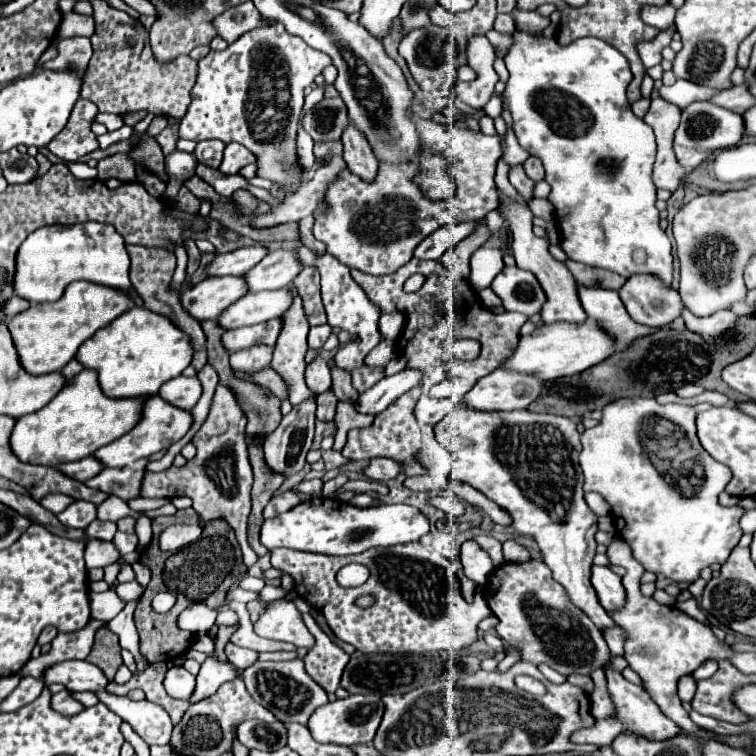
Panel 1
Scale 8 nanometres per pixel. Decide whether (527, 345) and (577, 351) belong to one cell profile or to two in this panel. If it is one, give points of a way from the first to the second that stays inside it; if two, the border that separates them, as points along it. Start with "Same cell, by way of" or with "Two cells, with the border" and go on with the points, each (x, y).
Same cell, by way of (552, 340)

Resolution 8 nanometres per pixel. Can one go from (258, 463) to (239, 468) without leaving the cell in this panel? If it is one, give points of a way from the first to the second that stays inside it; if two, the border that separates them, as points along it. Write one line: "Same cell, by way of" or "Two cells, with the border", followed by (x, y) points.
Two cells, with the border (249, 442), (248, 451), (249, 461), (253, 470), (253, 486), (251, 489), (251, 512), (247, 523), (247, 539), (249, 545), (252, 547)

